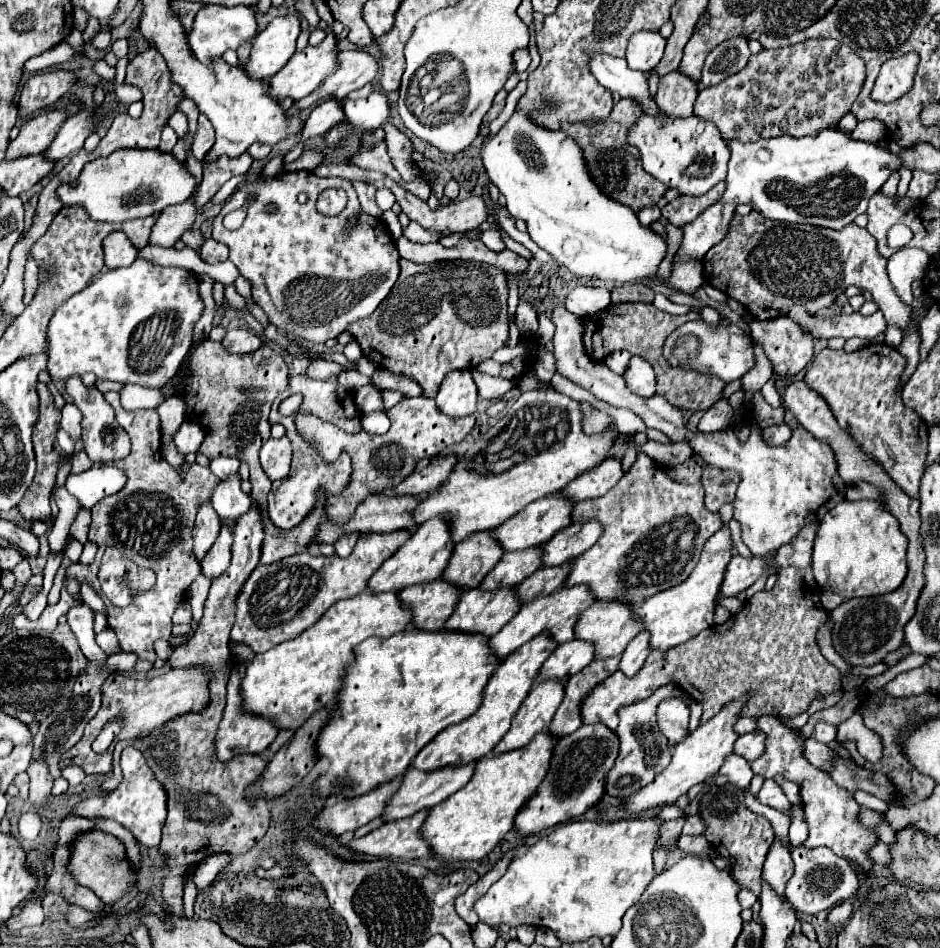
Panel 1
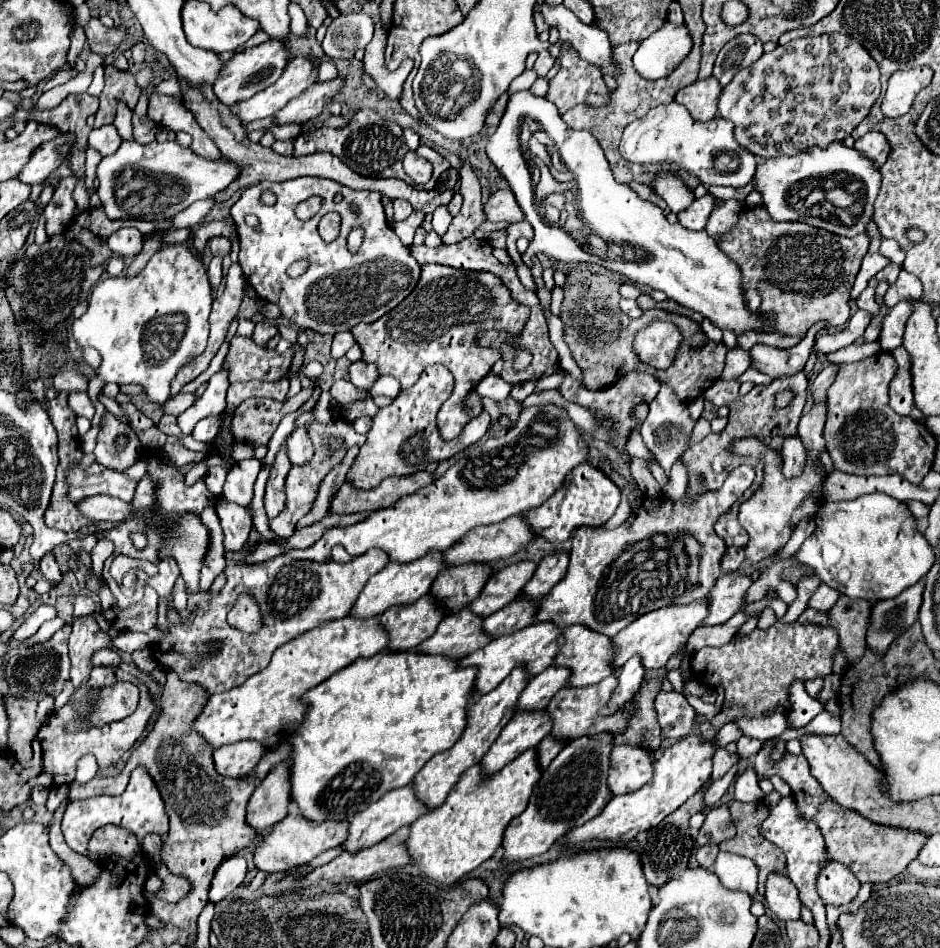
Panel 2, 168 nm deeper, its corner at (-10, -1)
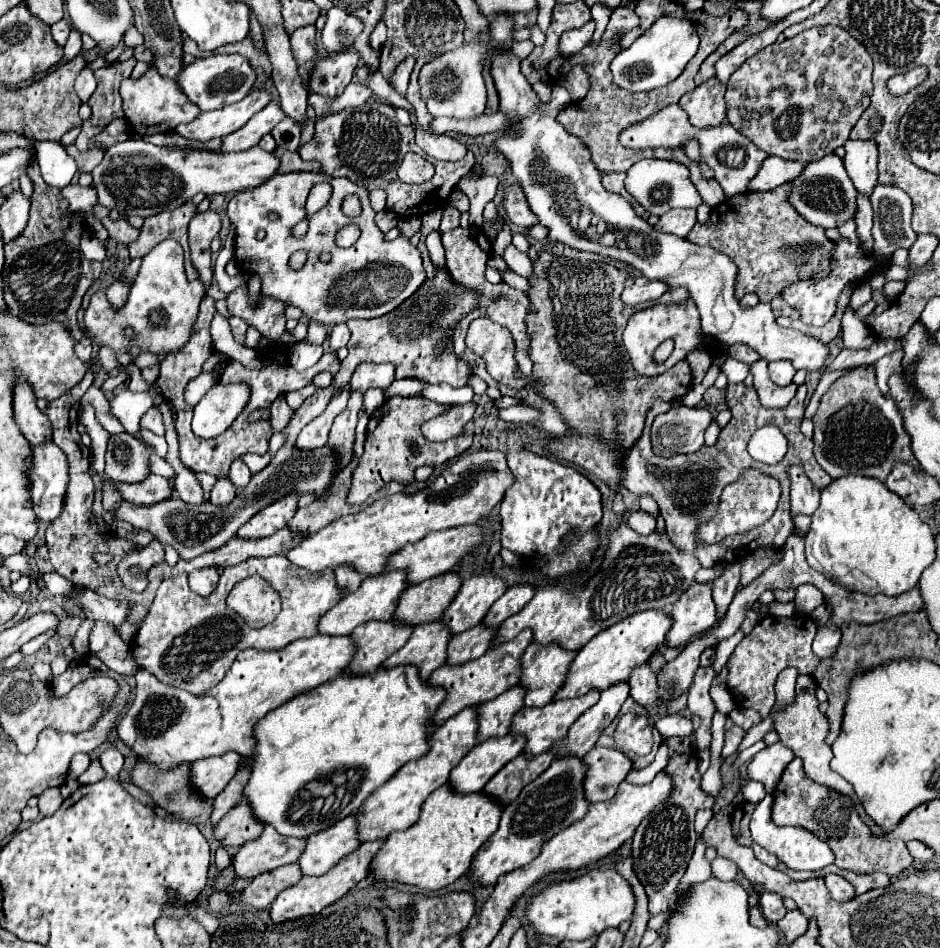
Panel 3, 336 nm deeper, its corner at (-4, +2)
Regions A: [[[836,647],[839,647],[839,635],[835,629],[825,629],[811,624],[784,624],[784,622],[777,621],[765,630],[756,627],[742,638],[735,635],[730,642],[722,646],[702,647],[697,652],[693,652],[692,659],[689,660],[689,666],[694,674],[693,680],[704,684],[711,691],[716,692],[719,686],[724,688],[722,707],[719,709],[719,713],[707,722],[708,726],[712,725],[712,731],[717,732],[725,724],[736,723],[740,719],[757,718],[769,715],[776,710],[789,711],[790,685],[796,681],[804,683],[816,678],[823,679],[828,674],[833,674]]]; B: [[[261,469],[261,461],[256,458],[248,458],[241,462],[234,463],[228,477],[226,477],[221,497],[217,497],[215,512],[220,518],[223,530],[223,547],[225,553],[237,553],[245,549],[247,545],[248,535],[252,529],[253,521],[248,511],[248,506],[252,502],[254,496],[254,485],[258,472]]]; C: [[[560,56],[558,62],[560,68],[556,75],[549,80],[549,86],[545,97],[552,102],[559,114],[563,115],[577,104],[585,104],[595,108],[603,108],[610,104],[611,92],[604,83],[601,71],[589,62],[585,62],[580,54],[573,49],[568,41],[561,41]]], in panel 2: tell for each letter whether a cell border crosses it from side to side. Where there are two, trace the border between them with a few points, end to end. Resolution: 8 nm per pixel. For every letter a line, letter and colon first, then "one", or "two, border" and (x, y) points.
A: one
B: two, border (222, 496), (224, 500), (232, 501), (247, 509)
C: one

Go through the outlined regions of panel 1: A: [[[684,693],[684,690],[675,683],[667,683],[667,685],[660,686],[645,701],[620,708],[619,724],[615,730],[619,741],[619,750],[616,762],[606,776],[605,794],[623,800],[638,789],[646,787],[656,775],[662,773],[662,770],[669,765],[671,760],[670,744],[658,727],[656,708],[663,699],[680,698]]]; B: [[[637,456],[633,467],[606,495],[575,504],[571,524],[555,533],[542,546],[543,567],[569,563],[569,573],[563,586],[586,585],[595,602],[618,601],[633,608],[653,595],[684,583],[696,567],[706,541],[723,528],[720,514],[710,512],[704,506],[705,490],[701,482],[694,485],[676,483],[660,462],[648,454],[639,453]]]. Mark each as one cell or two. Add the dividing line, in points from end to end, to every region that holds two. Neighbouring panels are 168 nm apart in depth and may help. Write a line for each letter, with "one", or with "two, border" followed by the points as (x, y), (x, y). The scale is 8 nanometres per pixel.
A: one
B: two, border (571, 524), (593, 518), (602, 528), (602, 531), (587, 550), (568, 562)

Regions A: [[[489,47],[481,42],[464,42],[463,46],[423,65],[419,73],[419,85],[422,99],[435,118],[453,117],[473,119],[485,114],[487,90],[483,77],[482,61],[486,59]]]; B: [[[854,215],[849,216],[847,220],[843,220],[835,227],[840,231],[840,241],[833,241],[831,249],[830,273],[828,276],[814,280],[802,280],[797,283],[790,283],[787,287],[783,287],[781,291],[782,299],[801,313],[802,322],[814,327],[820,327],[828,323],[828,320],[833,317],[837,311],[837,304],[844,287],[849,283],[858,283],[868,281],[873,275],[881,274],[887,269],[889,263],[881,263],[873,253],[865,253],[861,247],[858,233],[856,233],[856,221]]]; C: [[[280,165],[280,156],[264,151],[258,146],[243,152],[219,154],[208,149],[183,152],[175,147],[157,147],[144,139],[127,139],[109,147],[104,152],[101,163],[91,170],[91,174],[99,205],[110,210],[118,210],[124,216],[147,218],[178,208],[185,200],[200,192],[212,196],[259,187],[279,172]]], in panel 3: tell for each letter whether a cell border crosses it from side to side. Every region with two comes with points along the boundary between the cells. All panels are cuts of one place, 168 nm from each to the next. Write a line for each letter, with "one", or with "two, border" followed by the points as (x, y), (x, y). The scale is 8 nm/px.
A: one
B: one
C: one

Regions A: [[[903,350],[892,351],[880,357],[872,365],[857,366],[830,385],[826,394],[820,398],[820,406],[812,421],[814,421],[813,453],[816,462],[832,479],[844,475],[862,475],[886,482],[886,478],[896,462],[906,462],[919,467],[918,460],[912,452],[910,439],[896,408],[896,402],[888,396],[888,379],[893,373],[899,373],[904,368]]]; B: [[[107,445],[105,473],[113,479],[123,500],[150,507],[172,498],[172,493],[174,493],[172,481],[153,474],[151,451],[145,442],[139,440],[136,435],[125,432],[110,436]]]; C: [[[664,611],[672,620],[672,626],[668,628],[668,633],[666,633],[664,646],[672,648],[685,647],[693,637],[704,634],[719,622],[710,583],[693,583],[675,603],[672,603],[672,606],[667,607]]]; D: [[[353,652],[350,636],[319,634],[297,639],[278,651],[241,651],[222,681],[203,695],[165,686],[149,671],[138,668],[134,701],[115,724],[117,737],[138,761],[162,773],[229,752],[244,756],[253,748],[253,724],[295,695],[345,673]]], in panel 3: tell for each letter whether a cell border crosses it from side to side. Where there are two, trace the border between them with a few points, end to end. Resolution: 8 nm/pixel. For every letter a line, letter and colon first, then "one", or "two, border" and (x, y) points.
A: two, border (873, 365), (877, 386), (886, 396)
B: two, border (152, 474), (140, 482), (115, 483)
C: one
D: one

